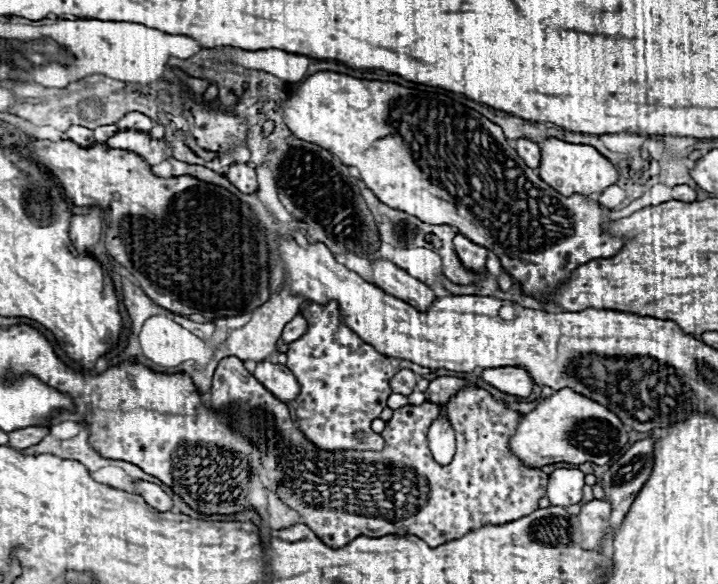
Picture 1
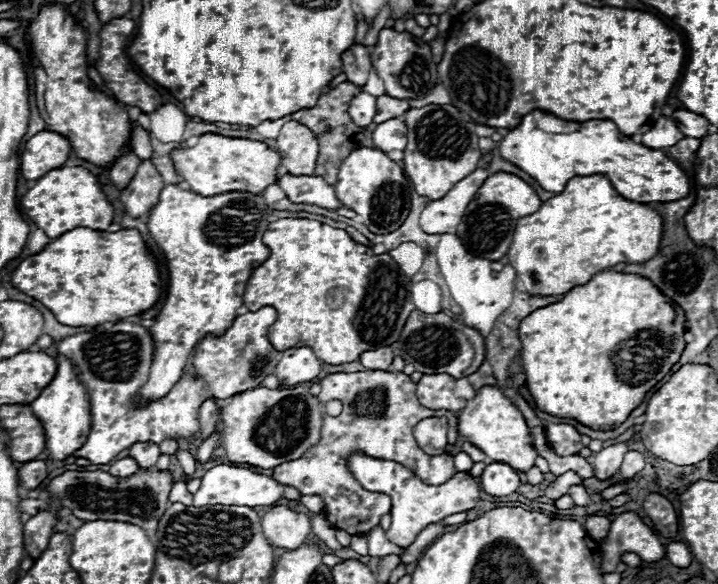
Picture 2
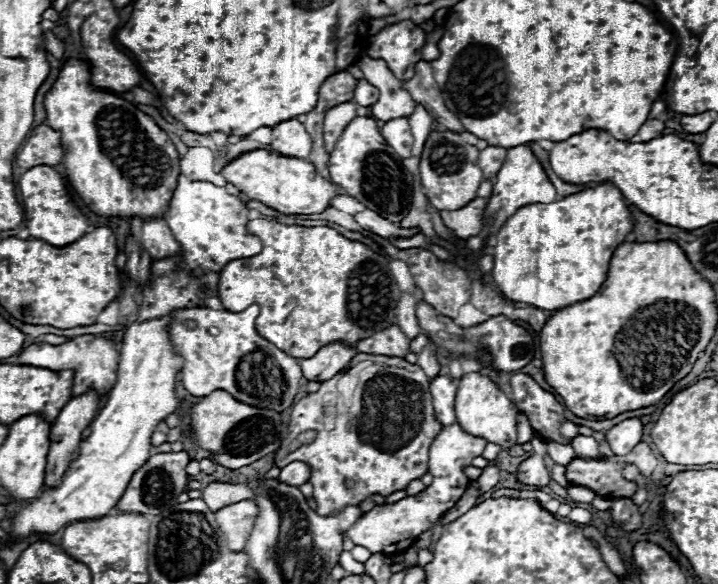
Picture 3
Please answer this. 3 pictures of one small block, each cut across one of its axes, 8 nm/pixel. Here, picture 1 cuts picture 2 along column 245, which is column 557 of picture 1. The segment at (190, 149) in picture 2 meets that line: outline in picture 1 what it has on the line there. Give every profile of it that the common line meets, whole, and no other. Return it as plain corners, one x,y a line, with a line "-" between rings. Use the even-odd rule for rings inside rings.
546,138
540,144
540,178
550,184
562,196
582,194
582,196
596,196
602,194
608,186
616,184
618,170
610,160
606,160
596,148
586,144
570,144
558,138

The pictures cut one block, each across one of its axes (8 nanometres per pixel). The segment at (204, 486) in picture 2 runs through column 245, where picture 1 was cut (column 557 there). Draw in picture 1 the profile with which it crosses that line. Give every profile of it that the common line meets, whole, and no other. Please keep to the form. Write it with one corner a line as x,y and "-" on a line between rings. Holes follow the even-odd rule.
558,468
548,478
548,500
552,506
572,506
582,500
584,474
574,468

